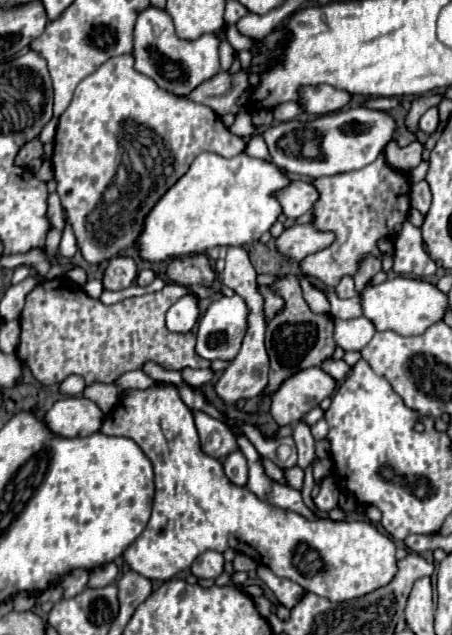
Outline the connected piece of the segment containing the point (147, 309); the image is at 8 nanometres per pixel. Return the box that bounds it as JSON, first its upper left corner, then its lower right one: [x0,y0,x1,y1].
[16,277,204,385]

